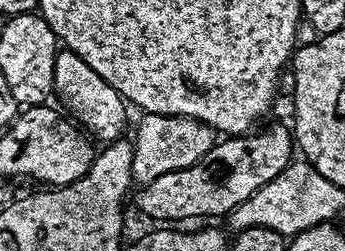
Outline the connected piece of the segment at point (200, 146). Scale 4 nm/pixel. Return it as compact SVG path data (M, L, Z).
M146 112L140 118L137 140L133 144L133 178L138 185L144 186L169 171L199 163L203 154L214 146L215 132L202 120L193 120L189 116L160 116L154 112Z

